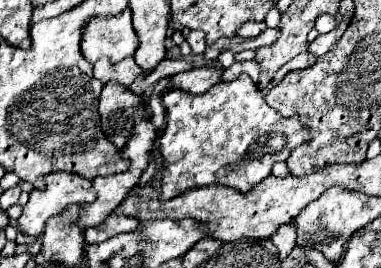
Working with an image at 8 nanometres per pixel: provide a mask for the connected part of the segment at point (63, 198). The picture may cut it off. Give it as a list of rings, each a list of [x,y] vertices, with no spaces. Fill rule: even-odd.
[[[53,172],[45,178],[45,190],[33,190],[29,202],[23,206],[19,218],[19,230],[29,236],[39,236],[45,232],[45,222],[53,214],[61,214],[71,204],[89,204],[95,200],[91,180],[71,174]]]

